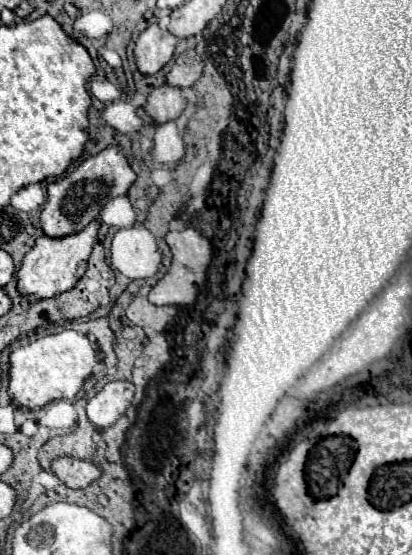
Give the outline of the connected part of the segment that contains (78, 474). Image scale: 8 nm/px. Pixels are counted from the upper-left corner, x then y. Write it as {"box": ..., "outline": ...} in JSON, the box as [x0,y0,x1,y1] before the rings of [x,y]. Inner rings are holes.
{"box":[53,456,101,488],"outline":[[[61,456],[53,460],[53,472],[69,488],[87,488],[101,476],[101,468],[89,460]]]}

